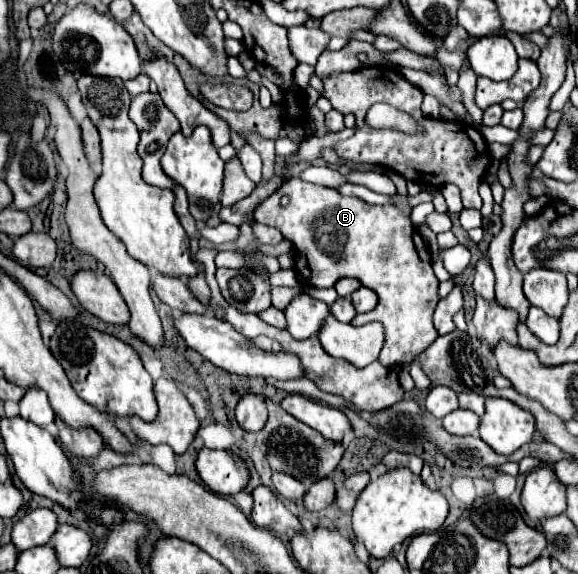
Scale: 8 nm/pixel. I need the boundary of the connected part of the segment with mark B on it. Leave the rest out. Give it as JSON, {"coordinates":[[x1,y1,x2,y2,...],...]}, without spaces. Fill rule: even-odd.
{"coordinates":[[288,180,256,208,254,216,256,222,278,228,284,238,296,246,298,256,294,256,294,266,308,278,310,286,328,288,334,286,336,280,348,276,358,278,380,296,376,310,357,314,351,324,364,326,374,320,384,324,386,344,378,358,382,366,410,364,414,356,436,340,438,332,432,324,432,314,440,300,440,282,434,276,432,254,418,230,392,204,376,206,356,196,342,196,334,188],[282,196,290,198,288,206,280,206],[374,238,384,238,384,248,380,248,378,242,374,244]]}

